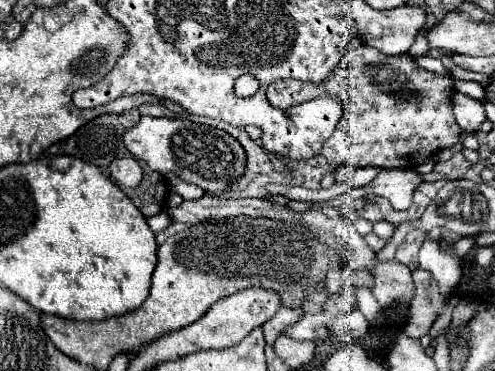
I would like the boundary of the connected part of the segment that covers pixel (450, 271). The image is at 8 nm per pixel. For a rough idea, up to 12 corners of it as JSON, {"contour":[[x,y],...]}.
{"contour":[[425,236],[419,266],[433,274],[443,298],[461,276],[459,258]]}

